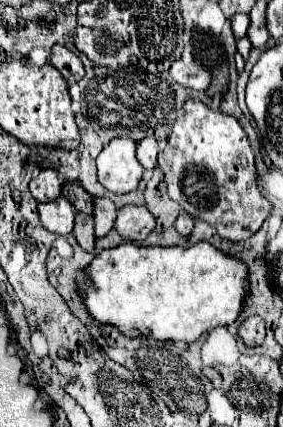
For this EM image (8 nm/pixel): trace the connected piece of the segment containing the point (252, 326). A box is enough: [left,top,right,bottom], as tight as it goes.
[237,316,265,346]

